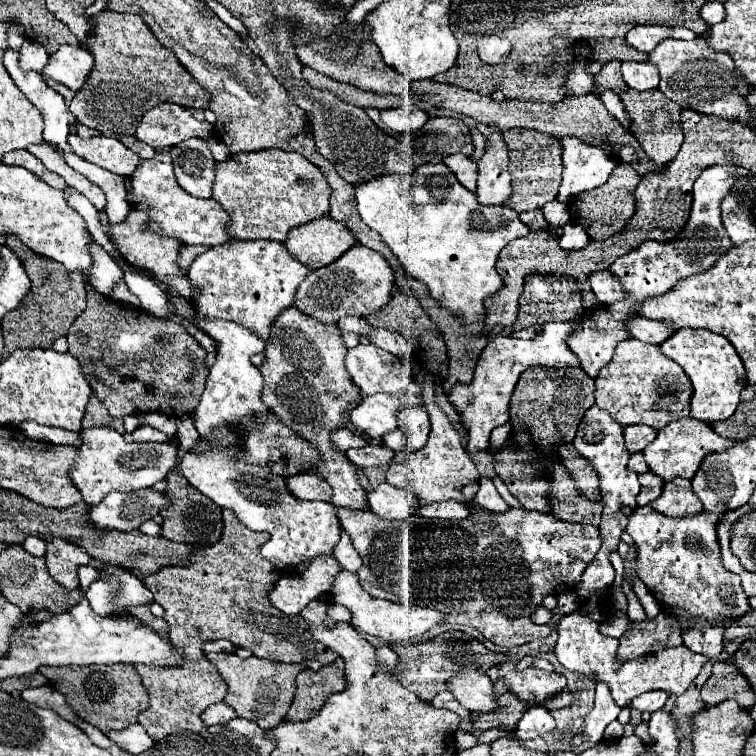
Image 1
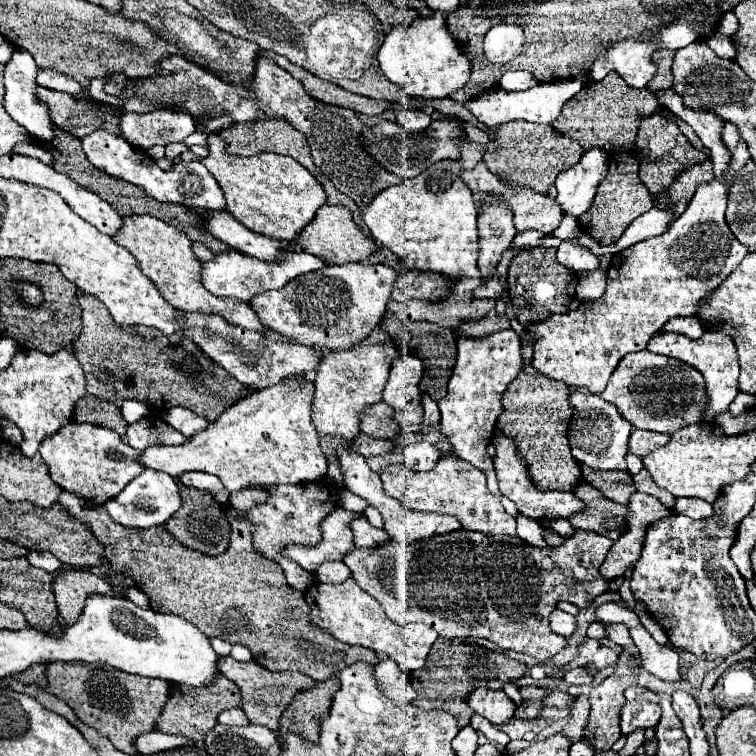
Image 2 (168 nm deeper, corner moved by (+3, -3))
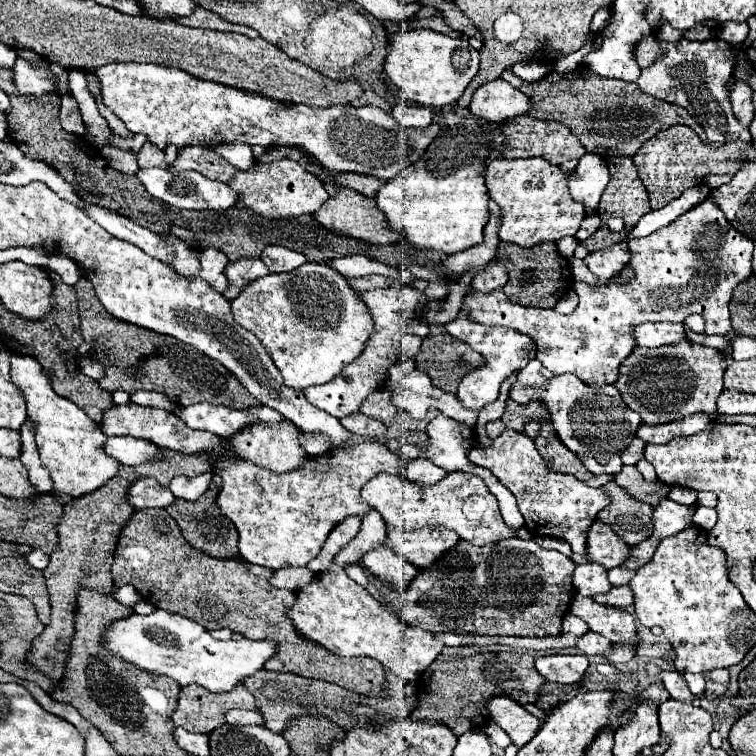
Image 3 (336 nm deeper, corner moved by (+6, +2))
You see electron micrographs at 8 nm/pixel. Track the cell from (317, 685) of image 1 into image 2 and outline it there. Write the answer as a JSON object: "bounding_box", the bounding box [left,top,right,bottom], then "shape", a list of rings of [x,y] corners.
{"bounding_box":[280,676,338,742],"shape":[[[332,676],[326,682],[316,682],[308,690],[300,690],[280,716],[280,732],[296,732],[310,742],[318,742],[320,722],[328,716],[338,684],[338,678]]]}

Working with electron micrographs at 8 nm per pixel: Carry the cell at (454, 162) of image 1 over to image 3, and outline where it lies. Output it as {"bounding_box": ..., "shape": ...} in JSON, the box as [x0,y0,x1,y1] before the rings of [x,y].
{"bounding_box":[487,157,585,249],"shape":[[[543,157],[493,159],[487,165],[487,189],[491,199],[503,211],[503,225],[499,231],[501,241],[531,249],[545,241],[555,243],[561,237],[575,235],[585,217],[585,207],[571,197],[567,181],[569,171],[563,171],[559,165],[553,165]]]}

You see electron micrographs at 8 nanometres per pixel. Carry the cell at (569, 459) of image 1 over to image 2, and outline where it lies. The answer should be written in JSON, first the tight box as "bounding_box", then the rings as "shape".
{"bounding_box":[580,464,636,504],"shape":[[[580,464],[582,470],[582,480],[594,486],[604,498],[626,504],[628,494],[636,492],[632,476],[628,472],[616,472],[616,470],[594,470],[586,464]]]}

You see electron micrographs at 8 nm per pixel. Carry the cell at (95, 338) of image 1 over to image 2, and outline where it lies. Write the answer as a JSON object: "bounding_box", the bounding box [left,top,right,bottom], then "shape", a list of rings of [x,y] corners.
{"bounding_box":[72,294,242,420],"shape":[[[80,294],[80,296],[78,296],[78,304],[82,306],[82,326],[84,326],[84,328],[82,328],[80,336],[72,342],[72,346],[74,346],[74,356],[76,356],[76,360],[80,362],[84,374],[86,374],[86,390],[88,390],[88,394],[96,396],[98,400],[106,400],[106,402],[112,402],[112,404],[116,404],[116,406],[122,406],[124,400],[138,400],[138,402],[142,402],[144,406],[156,408],[156,410],[160,410],[160,412],[168,412],[168,410],[174,408],[174,406],[182,406],[182,408],[190,408],[194,414],[200,414],[200,416],[206,418],[206,420],[218,418],[218,416],[222,414],[222,410],[228,408],[230,402],[240,400],[240,386],[242,386],[242,384],[238,384],[226,370],[222,370],[220,364],[212,362],[212,358],[208,358],[208,356],[204,354],[204,350],[202,350],[200,346],[196,346],[188,336],[184,336],[184,334],[170,334],[170,336],[166,336],[164,332],[160,332],[160,330],[156,330],[156,328],[140,326],[140,324],[138,324],[138,326],[120,326],[120,324],[116,324],[116,322],[112,320],[112,316],[110,316],[108,310],[104,308],[104,304],[102,304],[98,298],[94,298],[92,294]]]}

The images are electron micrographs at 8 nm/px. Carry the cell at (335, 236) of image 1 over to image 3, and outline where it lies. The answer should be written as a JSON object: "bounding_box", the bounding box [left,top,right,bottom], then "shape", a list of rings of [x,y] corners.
{"bounding_box":[315,187,399,245],"shape":[[[339,187],[335,197],[329,197],[323,207],[315,213],[317,221],[321,221],[321,225],[325,225],[327,229],[337,229],[339,233],[345,233],[349,237],[361,237],[363,241],[373,241],[375,245],[385,245],[385,243],[393,243],[399,239],[399,233],[389,229],[387,225],[387,217],[385,213],[377,207],[375,197],[365,197],[349,187]]]}

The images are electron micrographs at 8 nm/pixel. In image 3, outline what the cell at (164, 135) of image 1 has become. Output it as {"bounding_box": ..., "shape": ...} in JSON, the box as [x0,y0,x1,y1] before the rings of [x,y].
{"bounding_box":[13,57,55,95],"shape":[[[17,57],[17,63],[13,67],[13,83],[21,95],[43,95],[43,93],[55,93],[55,83],[51,77],[51,71],[43,65],[31,65],[25,59]]]}

